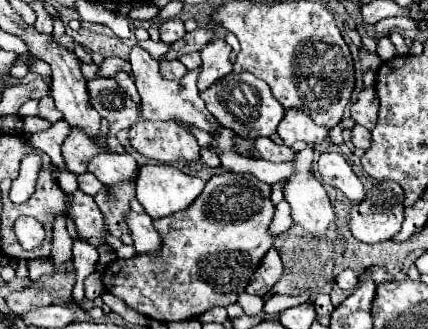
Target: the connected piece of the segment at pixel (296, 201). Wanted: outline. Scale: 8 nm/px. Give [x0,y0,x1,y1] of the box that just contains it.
[285,148,335,238]

